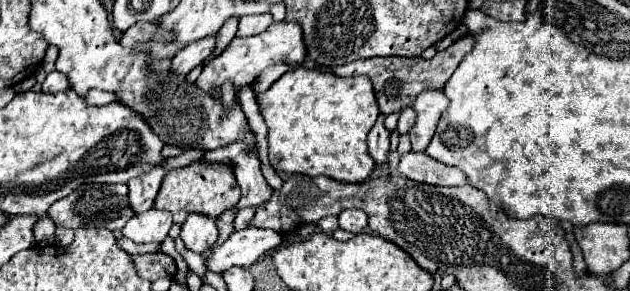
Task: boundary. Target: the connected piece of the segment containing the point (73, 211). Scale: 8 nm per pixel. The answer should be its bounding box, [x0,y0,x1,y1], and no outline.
[47,183,133,231]

